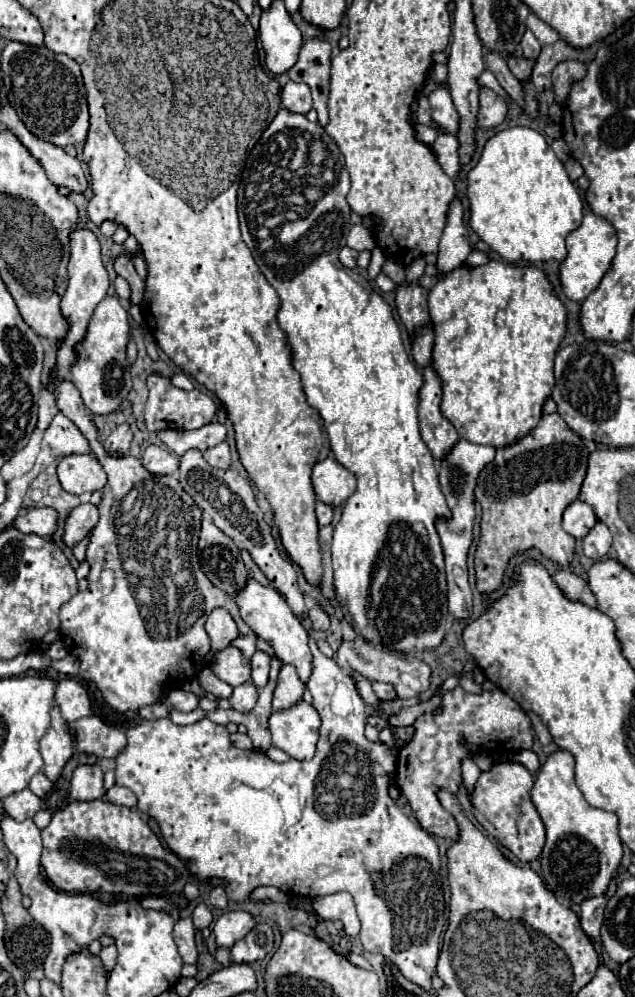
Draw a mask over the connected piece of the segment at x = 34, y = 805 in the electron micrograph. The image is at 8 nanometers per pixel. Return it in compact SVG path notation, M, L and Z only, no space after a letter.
M22 789L18 793L12 793L8 797L2 799L4 801L4 811L16 819L16 821L24 821L30 819L38 813L40 809L40 799L36 795L32 795L30 789Z

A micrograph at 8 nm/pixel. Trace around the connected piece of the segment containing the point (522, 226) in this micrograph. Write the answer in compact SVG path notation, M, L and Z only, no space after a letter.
M510 127L492 135L478 159L478 163L466 175L466 197L470 201L470 227L482 241L490 245L502 259L510 263L522 261L562 261L566 257L566 235L580 227L582 199L576 185L568 179L568 173L554 151L548 147L544 135L530 127Z

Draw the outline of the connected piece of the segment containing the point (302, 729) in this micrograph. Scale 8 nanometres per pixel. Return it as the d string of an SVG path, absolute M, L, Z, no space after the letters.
M300 699L284 711L274 711L270 717L272 745L286 751L292 759L306 761L316 753L320 731L318 711Z

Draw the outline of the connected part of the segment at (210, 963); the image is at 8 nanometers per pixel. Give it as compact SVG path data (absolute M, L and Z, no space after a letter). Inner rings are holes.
M198 931L198 949L200 949L200 959L198 959L198 975L196 975L196 979L198 979L198 981L204 981L210 973L218 971L222 965L220 965L220 963L216 961L216 957L208 951L208 947L206 947L206 943L204 943L202 935L200 935L200 931Z

